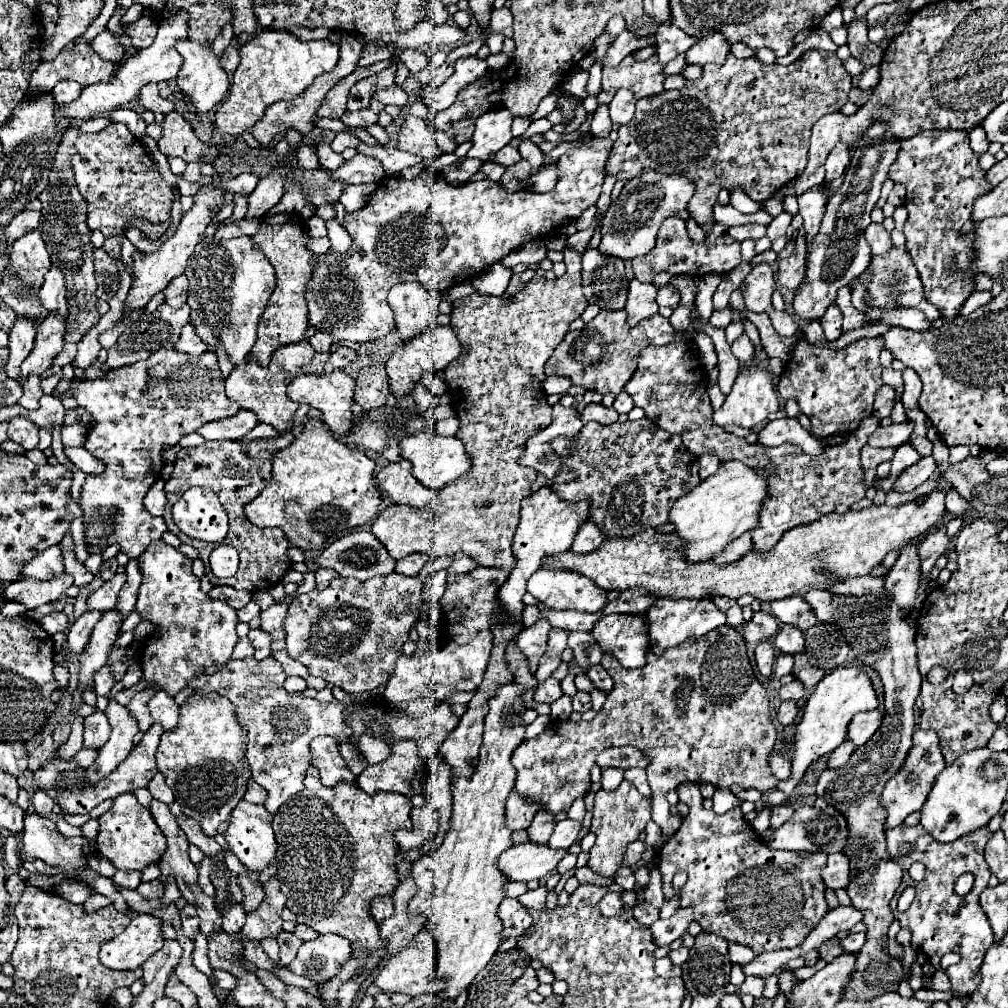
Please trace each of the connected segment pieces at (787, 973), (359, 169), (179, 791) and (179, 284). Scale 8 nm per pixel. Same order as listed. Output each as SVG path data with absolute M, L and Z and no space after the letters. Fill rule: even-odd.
M781 970L781 974L779 974L779 990L789 998L791 996L791 992L793 992L793 988L797 986L797 982L801 982L797 976L795 976L795 972L793 970Z
M355 154L339 170L331 172L331 178L345 180L347 184L379 184L385 178L385 172L377 158L367 154Z
M217 692L189 696L179 712L179 724L171 732L163 732L157 748L157 768L165 776L167 786L175 794L175 802L181 804L183 814L197 820L207 836L215 836L221 822L225 822L235 804L245 796L247 780L251 778L249 764L245 762L245 730L239 726L233 704Z
M177 276L175 280L171 280L171 284L163 290L163 294L165 294L165 304L169 304L173 308L181 308L181 304L185 304L185 300L187 300L185 276Z

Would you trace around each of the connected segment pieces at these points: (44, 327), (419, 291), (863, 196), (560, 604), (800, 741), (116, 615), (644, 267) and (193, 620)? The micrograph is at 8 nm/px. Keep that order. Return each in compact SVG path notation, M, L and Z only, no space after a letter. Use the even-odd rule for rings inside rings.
M47 316L37 324L37 336L35 336L35 346L31 354L25 358L21 364L21 378L17 380L19 386L25 384L27 376L31 374L43 374L49 366L51 360L59 354L63 348L63 316Z
M399 282L389 290L389 306L395 312L401 340L409 340L435 322L439 298L419 282Z
M875 122L867 134L855 144L849 168L845 170L845 180L841 188L827 200L823 222L819 234L807 246L807 270L803 284L795 290L793 308L795 314L805 320L819 320L825 314L825 308L835 302L839 288L855 280L871 262L869 246L865 244L863 232L871 224L871 210L879 200L879 190L887 178L889 166L897 158L899 142L889 140L885 132L885 122Z
M537 570L527 590L547 608L599 612L607 602L607 590L571 570Z
M835 668L829 672L817 686L815 692L809 696L801 720L795 724L795 734L789 754L791 754L791 776L787 780L779 780L777 788L783 790L785 794L791 794L793 788L801 782L805 770L819 760L821 756L831 754L837 746L841 746L847 738L847 724L849 720L861 712L861 710L871 710L877 708L877 696L871 686L869 676L861 668Z
M113 608L109 612L105 612L101 616L101 620L97 622L93 634L91 634L91 640L87 644L87 648L83 650L83 654L79 656L79 662L81 662L81 672L79 672L79 686L77 690L73 692L73 702L75 704L81 704L81 692L85 686L93 684L93 674L107 664L107 658L109 658L109 652L119 636L119 628L123 624L125 616Z
M667 218L657 234L657 244L653 246L651 252L645 256L637 256L631 260L635 278L641 282L651 282L651 278L659 272L669 272L673 276L677 274L689 274L689 276L705 276L709 272L717 274L727 274L741 262L741 252L739 252L739 242L733 240L729 234L721 234L713 246L705 244L695 244L685 230L685 220L681 218Z
M161 540L141 554L143 584L135 610L143 620L155 624L155 632L147 638L141 654L141 682L145 682L147 688L167 692L171 698L181 692L195 674L207 670L215 674L221 670L237 644L237 612L223 600L209 598L209 594L201 592L199 578L191 572L191 562L191 558Z

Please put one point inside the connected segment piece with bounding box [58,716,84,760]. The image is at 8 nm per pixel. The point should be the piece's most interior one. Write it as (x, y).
(75, 742)

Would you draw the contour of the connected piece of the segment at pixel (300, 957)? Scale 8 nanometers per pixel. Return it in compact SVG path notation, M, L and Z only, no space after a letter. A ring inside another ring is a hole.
M321 934L315 940L303 942L295 960L289 964L293 974L311 978L315 984L331 980L345 960L351 958L351 944L339 934Z

